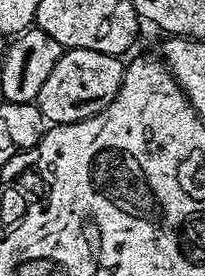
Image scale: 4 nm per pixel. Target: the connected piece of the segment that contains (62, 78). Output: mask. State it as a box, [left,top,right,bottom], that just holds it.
[37,48,124,124]

